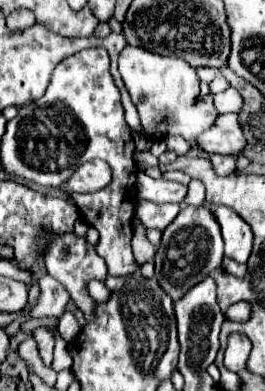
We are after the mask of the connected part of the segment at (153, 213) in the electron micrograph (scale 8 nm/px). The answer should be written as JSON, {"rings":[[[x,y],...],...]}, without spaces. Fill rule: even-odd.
{"rings":[[[136,199],[136,217],[150,229],[160,229],[164,231],[168,227],[170,221],[174,221],[174,217],[178,215],[180,205],[178,203],[150,203],[144,199]]]}

